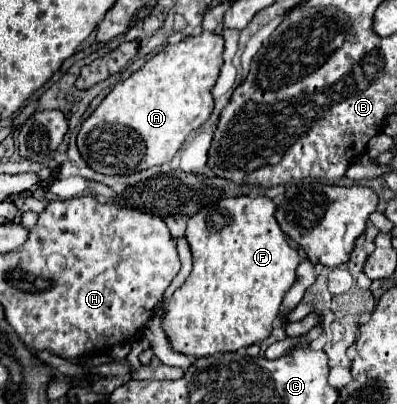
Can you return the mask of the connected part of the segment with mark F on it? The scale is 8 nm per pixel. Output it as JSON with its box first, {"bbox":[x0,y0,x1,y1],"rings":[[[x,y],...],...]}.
{"bbox":[161,197,299,357],"rings":[[[233,197],[221,199],[215,207],[195,213],[187,221],[185,237],[193,253],[193,269],[185,283],[173,293],[171,303],[163,299],[161,327],[171,341],[171,349],[191,357],[209,357],[215,353],[237,351],[259,343],[271,335],[273,321],[279,315],[283,295],[295,283],[295,269],[299,265],[299,253],[293,249],[279,229],[275,217],[275,203],[269,197]]]}

